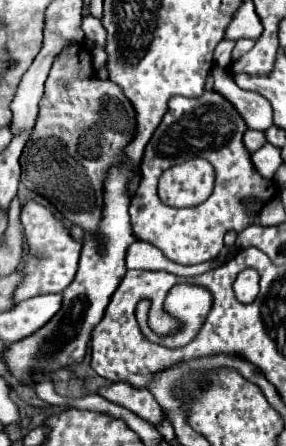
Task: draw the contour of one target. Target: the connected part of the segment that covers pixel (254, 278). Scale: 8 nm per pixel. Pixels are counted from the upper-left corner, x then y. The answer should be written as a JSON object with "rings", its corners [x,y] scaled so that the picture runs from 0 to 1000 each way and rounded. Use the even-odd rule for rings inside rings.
{"rings":[[[892,605],[836,610],[829,628],[815,632],[815,655],[843,682],[878,682],[906,659],[906,614]]]}

